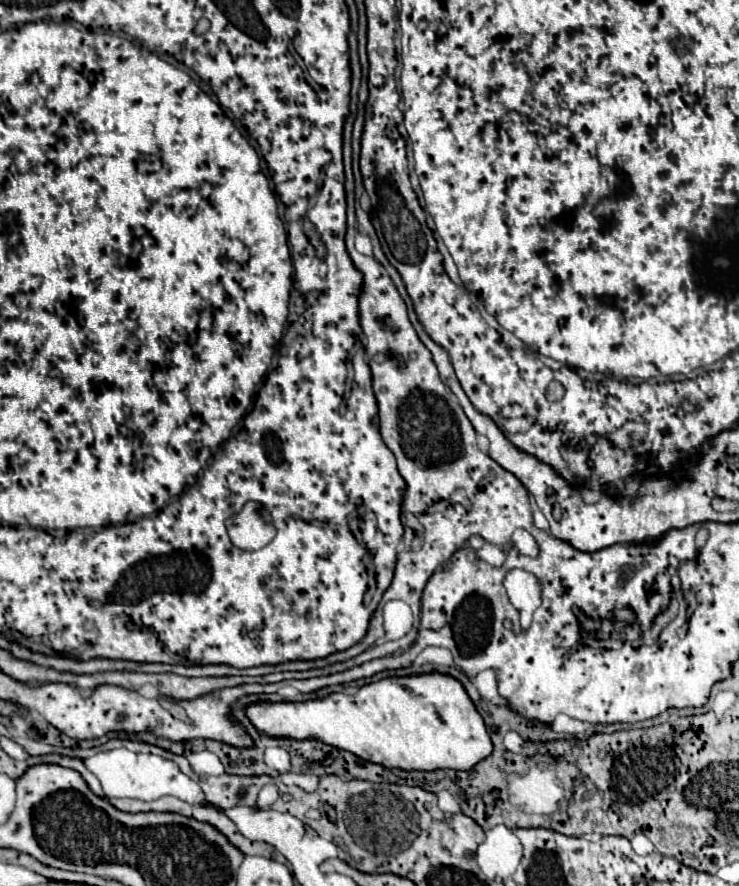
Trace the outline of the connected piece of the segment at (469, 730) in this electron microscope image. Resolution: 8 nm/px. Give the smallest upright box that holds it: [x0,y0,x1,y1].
[246,672,492,770]

